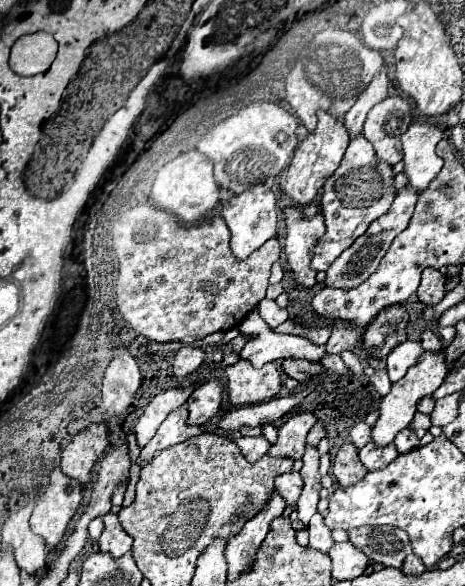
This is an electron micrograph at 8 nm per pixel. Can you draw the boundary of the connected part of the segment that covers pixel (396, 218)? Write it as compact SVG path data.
M407 187L399 189L399 191L397 191L397 197L395 197L395 201L393 201L393 205L389 207L389 211L387 211L383 217L375 219L375 221L369 225L369 229L367 229L361 237L357 237L357 241L355 241L351 247L347 247L347 249L333 261L333 265L327 269L325 285L327 285L327 287L351 289L351 287L357 287L359 283L363 283L363 281L377 269L377 265L379 265L379 261L383 259L383 255L385 255L387 247L391 245L391 241L407 227L407 223L409 223L409 219L411 219L411 215L413 215L415 203L417 203L417 193L415 193L413 189L407 189Z

